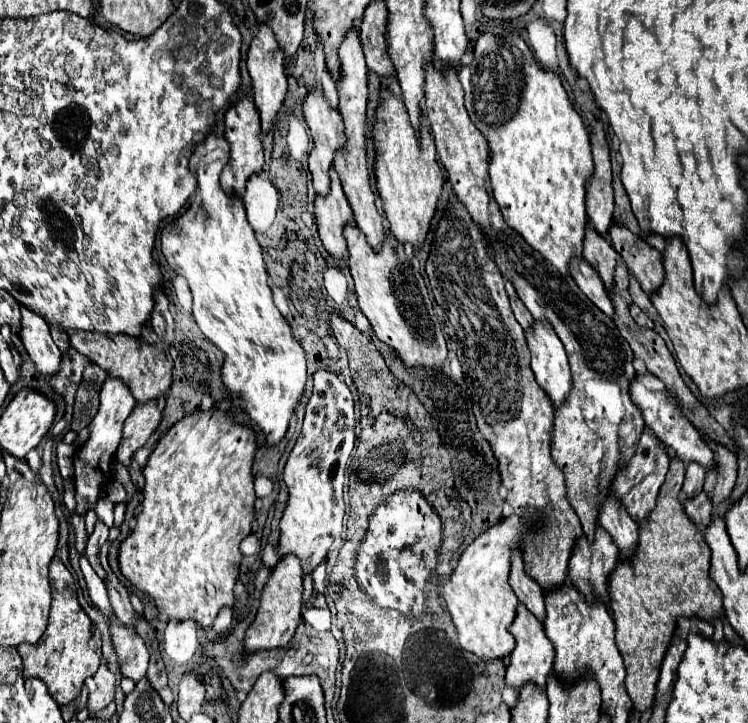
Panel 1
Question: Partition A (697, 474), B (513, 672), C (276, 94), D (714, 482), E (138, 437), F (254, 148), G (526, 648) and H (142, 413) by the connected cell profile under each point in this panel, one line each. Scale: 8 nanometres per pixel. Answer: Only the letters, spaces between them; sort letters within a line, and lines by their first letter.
A
B G
C
D
E H
F

